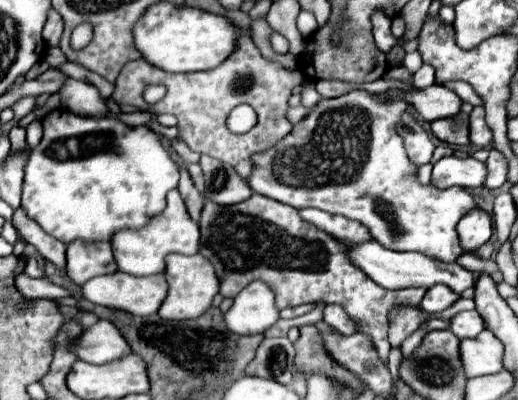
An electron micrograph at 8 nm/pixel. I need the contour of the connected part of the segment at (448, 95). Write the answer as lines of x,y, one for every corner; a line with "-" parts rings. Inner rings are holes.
430,85
428,89
422,91
412,91
412,93
402,93
398,89
388,91
384,97
404,97
404,101
410,101
416,111
426,119
426,121
436,121
440,115
454,117
460,113
462,99
456,97
456,93
444,85

